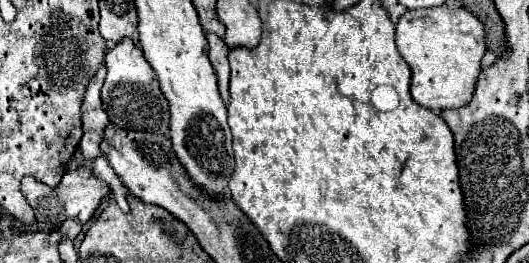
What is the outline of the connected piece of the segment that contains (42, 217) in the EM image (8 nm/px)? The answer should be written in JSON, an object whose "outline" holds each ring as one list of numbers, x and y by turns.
{"outline":[[80,167,76,171,66,171,62,181,56,187,48,187,48,185,36,181,34,177,24,177,22,191,36,213,36,221,52,223,52,225,60,225,68,219,78,219,84,225,94,215,96,207,100,205,100,199,110,193,108,185,100,179,94,179,90,169,84,169,84,167]]}

